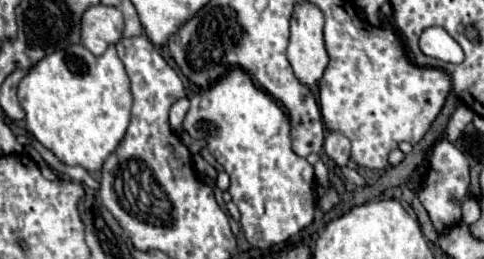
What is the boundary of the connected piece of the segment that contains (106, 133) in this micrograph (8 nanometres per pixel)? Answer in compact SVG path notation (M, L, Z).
M81 43L59 49L33 65L19 83L19 103L25 109L27 131L65 165L81 165L89 173L101 169L129 127L129 79L115 45L95 57Z

